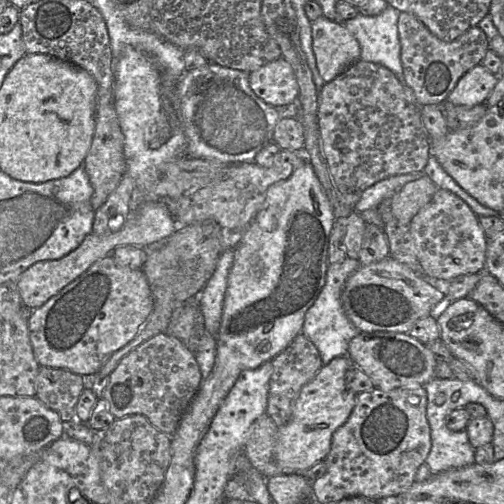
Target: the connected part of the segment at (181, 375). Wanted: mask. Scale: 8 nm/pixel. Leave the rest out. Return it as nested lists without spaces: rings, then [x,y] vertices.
[[[159,333],[120,360],[109,375],[101,399],[116,420],[142,415],[154,427],[172,437],[202,380],[193,352],[179,339]]]

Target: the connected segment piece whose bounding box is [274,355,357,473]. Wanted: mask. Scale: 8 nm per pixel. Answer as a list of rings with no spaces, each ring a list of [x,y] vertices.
[[[347,355],[336,357],[323,365],[315,377],[302,387],[291,419],[278,427],[274,459],[283,472],[305,473],[327,457],[333,433],[347,421],[355,406],[357,394],[345,383],[345,373],[351,364]]]

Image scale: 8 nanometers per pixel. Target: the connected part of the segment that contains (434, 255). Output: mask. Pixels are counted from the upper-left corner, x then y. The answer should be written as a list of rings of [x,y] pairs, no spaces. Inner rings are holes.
[[[439,188],[432,200],[412,218],[410,233],[417,259],[426,275],[448,282],[459,276],[485,272],[487,239],[479,217],[455,193]]]

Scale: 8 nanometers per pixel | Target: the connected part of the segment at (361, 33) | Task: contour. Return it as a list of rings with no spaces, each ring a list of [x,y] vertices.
[[[389,5],[377,16],[358,14],[344,22],[361,47],[360,59],[390,69],[404,84],[401,44],[398,33],[400,11]]]

